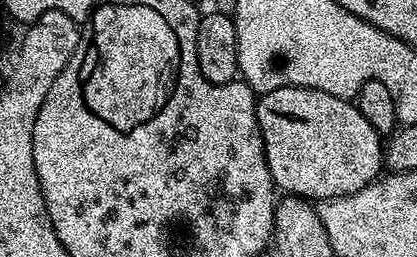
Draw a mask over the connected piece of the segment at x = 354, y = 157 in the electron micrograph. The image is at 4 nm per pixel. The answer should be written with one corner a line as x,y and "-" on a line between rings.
291,87
261,93
257,102
258,125
275,189
292,196
304,196
311,202
321,202
351,196
379,179
384,168
384,140
364,118
357,103
324,94
324,90

